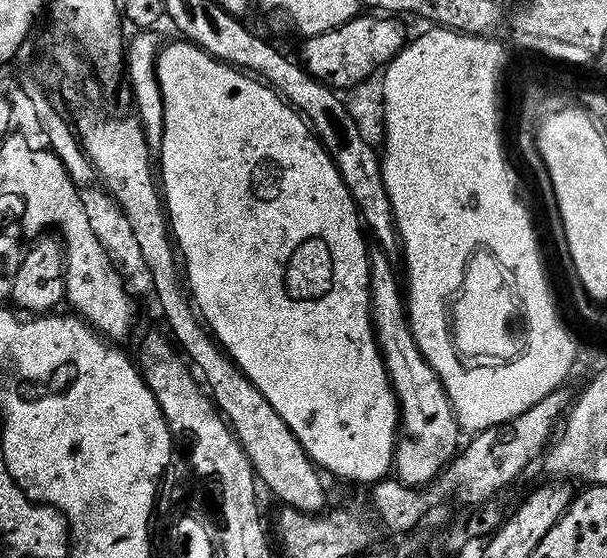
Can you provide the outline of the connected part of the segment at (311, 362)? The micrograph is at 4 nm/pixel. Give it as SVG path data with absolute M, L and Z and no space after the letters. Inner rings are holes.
M186 41L178 42L167 43L160 50L155 63L156 80L164 103L164 135L157 150L157 171L161 176L161 194L169 228L185 268L185 283L189 288L190 298L219 346L234 359L240 371L251 378L253 385L267 398L269 405L277 409L279 416L286 421L291 432L299 438L301 446L307 450L316 468L324 472L336 471L355 483L374 484L393 467L395 440L399 429L399 405L395 402L395 392L391 390L391 381L387 378L387 370L371 325L367 260L369 243L365 238L365 227L360 220L359 210L355 208L349 189L345 189L345 181L341 181L337 165L294 107L290 107L262 79L256 79L254 75L222 63L197 45Z

